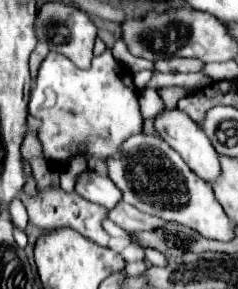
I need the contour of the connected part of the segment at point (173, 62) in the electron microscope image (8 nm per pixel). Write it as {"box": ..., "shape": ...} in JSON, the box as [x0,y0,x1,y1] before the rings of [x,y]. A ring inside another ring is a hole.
{"box":[156,58,204,72],"shape":[[[170,58],[170,60],[156,60],[156,72],[200,72],[204,66],[202,60],[196,58]]]}

